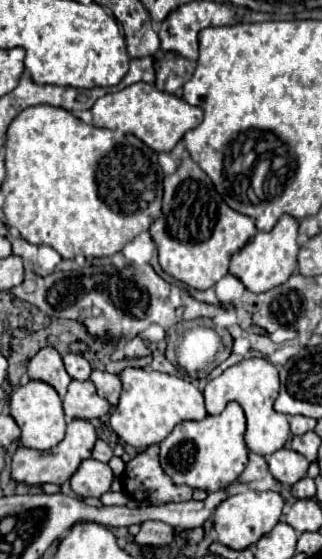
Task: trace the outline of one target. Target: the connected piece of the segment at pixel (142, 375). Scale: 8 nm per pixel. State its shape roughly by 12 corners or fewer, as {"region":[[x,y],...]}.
{"region":[[124,369],[110,415],[146,449],[208,415],[202,391],[154,369]]}

